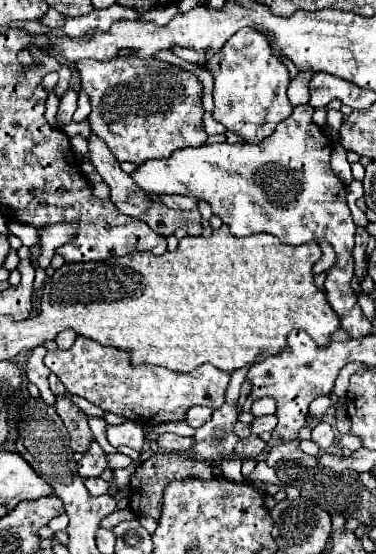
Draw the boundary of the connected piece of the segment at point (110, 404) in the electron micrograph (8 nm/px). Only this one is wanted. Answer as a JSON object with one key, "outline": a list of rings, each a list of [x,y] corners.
{"outline":[[[77,337],[75,345],[67,351],[61,351],[61,349],[49,351],[45,355],[45,365],[49,367],[51,373],[55,373],[59,377],[59,381],[65,385],[65,389],[71,395],[79,395],[79,397],[91,401],[93,405],[101,407],[103,411],[121,415],[121,417],[131,419],[139,425],[151,425],[151,419],[153,419],[153,425],[167,423],[167,421],[183,421],[185,413],[193,405],[207,405],[207,407],[219,409],[225,403],[225,389],[227,389],[229,377],[231,377],[231,373],[221,373],[213,365],[201,365],[193,373],[187,373],[187,375],[171,373],[169,369],[163,369],[163,367],[155,365],[133,367],[127,351],[113,349],[113,347],[103,347],[97,341],[85,339],[85,337]]]}

